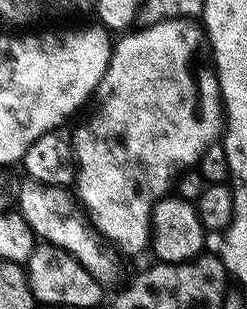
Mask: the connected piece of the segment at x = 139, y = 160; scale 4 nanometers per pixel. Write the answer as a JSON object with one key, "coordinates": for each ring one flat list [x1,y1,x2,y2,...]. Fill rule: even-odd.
{"coordinates":[[167,19,161,23,156,23,153,27,140,27,131,33,121,34,115,40,112,56,106,65,106,73,99,85,96,86,94,103,97,103,97,107,92,111,92,120,89,123,78,124,76,132,74,130,71,132,72,153,76,164,76,178,74,180,75,198,78,200,79,206,86,212,91,226,109,244,112,242,113,245,111,244,111,246,117,252,120,250,124,255,140,255,143,251,147,252,149,250,152,237,152,210,156,203,160,199,165,198,173,190,174,184,184,174,186,169,199,164,205,149,211,143,217,142,221,138,224,125,224,109,220,102,220,86,216,80,215,70,209,66,206,59,206,64,204,64,204,59,200,56,200,50,205,50,205,47,205,32,191,19]]}

